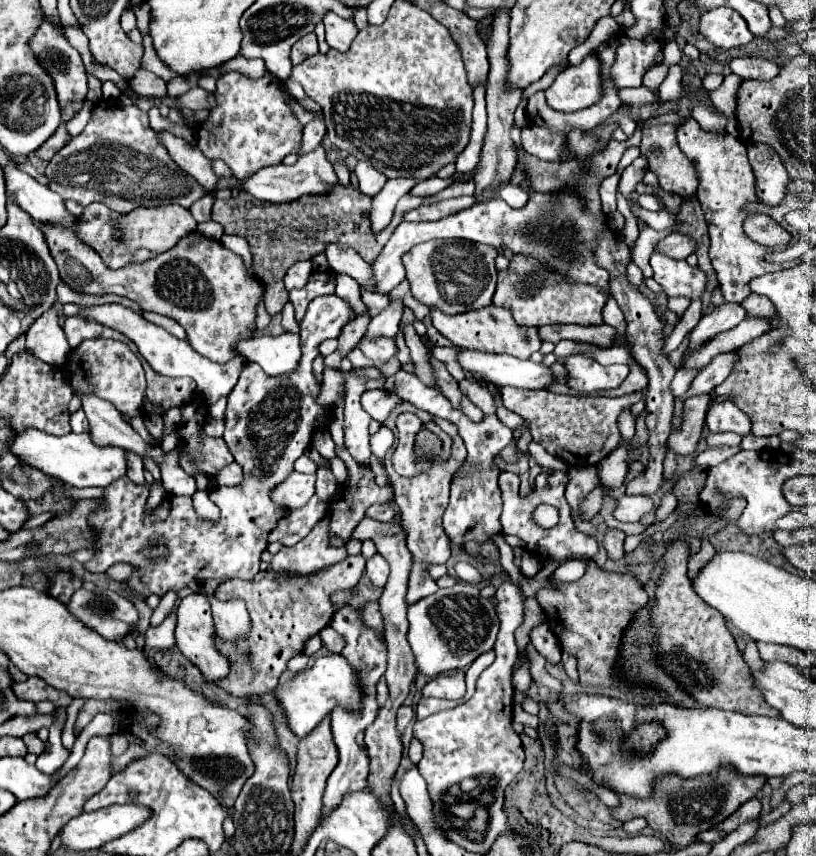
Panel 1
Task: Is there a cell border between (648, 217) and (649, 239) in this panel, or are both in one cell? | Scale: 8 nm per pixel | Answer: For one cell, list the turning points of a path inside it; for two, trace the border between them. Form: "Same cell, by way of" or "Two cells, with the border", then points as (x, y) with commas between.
Two cells, with the border (637, 219), (642, 219), (645, 222), (645, 225), (650, 225), (651, 229), (659, 231), (667, 230), (670, 226), (674, 225), (674, 222), (677, 219)

